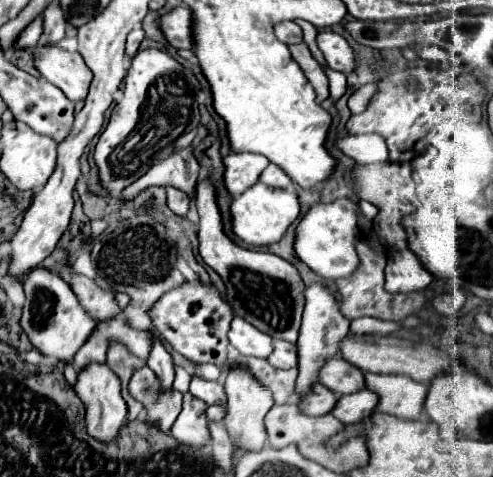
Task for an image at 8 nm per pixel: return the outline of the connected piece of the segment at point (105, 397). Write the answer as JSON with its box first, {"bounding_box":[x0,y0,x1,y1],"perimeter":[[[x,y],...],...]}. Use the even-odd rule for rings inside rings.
{"bounding_box":[75,364,127,442],"perimeter":[[[89,364],[79,372],[75,392],[85,406],[85,422],[89,436],[99,442],[113,442],[113,438],[119,436],[119,430],[127,420],[127,404],[121,396],[121,382],[117,374],[111,372],[107,364]]]}

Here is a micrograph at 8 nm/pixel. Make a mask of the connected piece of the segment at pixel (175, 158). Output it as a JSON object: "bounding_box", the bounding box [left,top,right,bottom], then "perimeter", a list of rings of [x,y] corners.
{"bounding_box":[119,148,199,202],"perimeter":[[[185,148],[185,150],[179,150],[179,152],[171,154],[171,156],[167,156],[159,164],[151,166],[145,176],[141,176],[137,182],[133,182],[129,188],[125,188],[119,194],[119,200],[129,202],[141,190],[145,190],[149,186],[161,186],[161,182],[165,186],[173,186],[173,188],[183,190],[193,200],[197,174],[199,174],[199,164],[197,164],[191,148]]]}

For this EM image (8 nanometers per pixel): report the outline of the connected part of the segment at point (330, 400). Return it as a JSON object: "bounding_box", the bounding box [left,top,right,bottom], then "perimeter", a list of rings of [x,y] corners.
{"bounding_box":[299,382,337,416],"perimeter":[[[315,382],[313,388],[301,396],[299,406],[301,406],[301,412],[307,416],[323,416],[323,414],[331,412],[331,408],[335,406],[335,400],[337,400],[337,396],[331,390],[327,390],[323,384]]]}

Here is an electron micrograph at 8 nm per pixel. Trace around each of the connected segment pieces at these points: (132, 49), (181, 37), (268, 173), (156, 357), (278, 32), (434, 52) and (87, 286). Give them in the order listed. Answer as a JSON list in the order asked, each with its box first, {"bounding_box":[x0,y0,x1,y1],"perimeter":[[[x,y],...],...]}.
[{"bounding_box":[125,30,145,58],"perimeter":[[[135,30],[135,32],[129,32],[129,36],[127,36],[127,48],[125,48],[125,54],[127,54],[129,58],[137,54],[139,44],[141,44],[143,38],[145,38],[145,34],[137,34],[137,30]]]},{"bounding_box":[157,4,191,48],"perimeter":[[[185,4],[173,8],[157,20],[165,34],[165,40],[173,48],[191,48],[191,12]]]},{"bounding_box":[259,164,291,188],"perimeter":[[[269,164],[265,168],[265,172],[261,172],[259,182],[267,184],[267,186],[273,186],[273,188],[289,188],[291,186],[291,178],[275,164]]]},{"bounding_box":[147,340,175,392],"perimeter":[[[159,340],[153,342],[153,350],[147,358],[147,366],[155,372],[159,384],[161,384],[161,392],[169,390],[175,378],[175,368],[173,368],[173,360],[169,356],[169,352],[163,348],[163,344]]]},{"bounding_box":[273,20,303,44],"perimeter":[[[283,20],[283,22],[275,24],[273,30],[275,30],[275,36],[281,42],[285,42],[285,44],[295,44],[295,42],[301,42],[303,40],[301,28],[295,22],[291,22],[291,20]]]},{"bounding_box":[421,46,449,62],"perimeter":[[[427,46],[427,48],[425,48],[425,54],[423,54],[421,58],[429,60],[429,62],[443,62],[443,60],[447,60],[449,56],[447,56],[447,52],[445,52],[443,48],[439,48],[439,46]]]},{"bounding_box":[69,274,121,322],"perimeter":[[[71,274],[69,284],[79,304],[85,308],[85,312],[89,312],[93,320],[105,322],[121,314],[121,308],[115,302],[115,292],[111,288],[101,290],[93,278],[87,278],[83,274]]]}]

